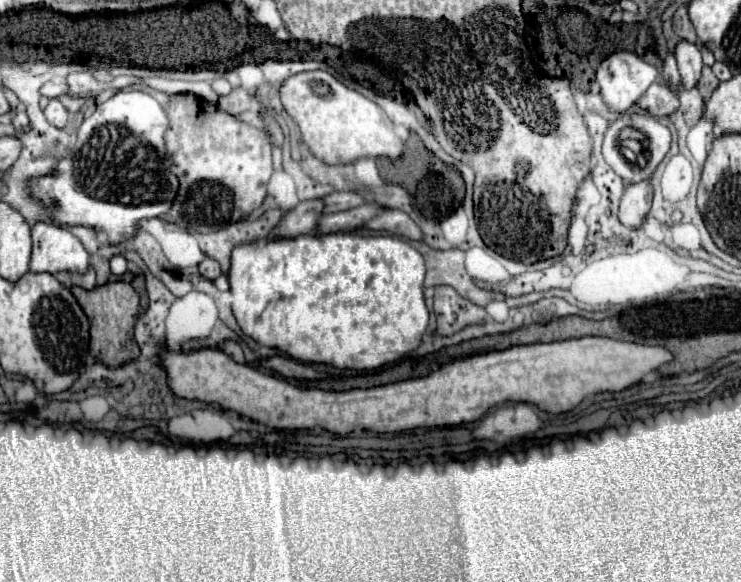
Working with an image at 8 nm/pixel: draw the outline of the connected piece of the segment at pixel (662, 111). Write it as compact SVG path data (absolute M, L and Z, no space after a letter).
M652 84L644 92L644 96L638 100L638 106L656 118L670 116L678 110L678 96L676 96L676 92L668 90L666 86Z

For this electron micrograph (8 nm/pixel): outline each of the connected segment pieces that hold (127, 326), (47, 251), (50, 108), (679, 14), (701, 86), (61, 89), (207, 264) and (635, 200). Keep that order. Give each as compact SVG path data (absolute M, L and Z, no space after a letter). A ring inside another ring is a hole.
M108 282L90 292L74 286L72 294L90 320L90 354L108 368L118 368L136 360L140 350L138 344L134 344L134 324L140 312L140 298L134 288L126 282Z
M38 222L32 228L32 272L76 272L84 274L90 266L90 256L82 242L66 228L52 222Z
M50 100L50 104L46 106L44 110L48 122L56 128L64 128L66 126L66 120L68 120L68 110L58 102L58 100Z
M680 6L680 8L676 10L672 22L674 22L674 32L678 34L678 38L696 44L696 32L694 32L692 22L690 22L690 18L688 18L688 8L686 8L686 6Z
M704 66L702 76L700 76L700 82L698 82L698 90L700 90L702 98L704 98L704 100L708 100L708 98L712 96L712 92L718 88L718 84L720 84L720 80L714 76L712 68Z
M46 82L40 88L40 94L42 96L48 96L48 98L56 98L56 96L68 94L68 86L66 86L66 82Z
M204 258L204 262L200 262L200 274L206 280L216 280L220 276L220 264L216 264L212 258Z
M644 180L640 184L628 184L618 210L620 222L626 228L638 228L646 220L650 212L650 204L652 204L650 180Z

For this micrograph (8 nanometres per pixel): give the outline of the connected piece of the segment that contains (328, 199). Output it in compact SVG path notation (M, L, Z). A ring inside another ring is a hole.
M332 192L328 196L322 198L324 200L324 214L332 214L332 212L342 212L342 210L350 210L360 206L364 200L360 194L356 192Z

